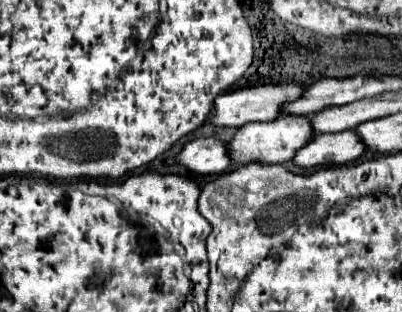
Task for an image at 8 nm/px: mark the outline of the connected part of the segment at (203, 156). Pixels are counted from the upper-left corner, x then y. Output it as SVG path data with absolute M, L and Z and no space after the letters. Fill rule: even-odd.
M197 138L183 146L175 156L175 162L195 174L221 174L227 170L227 146L217 138Z

